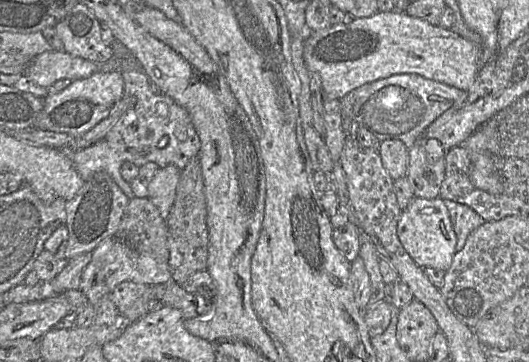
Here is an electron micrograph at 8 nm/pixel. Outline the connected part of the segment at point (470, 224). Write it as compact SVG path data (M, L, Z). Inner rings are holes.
M444 200L444 203L457 238L456 252L458 252L465 246L468 236L487 221L467 205L452 200Z

